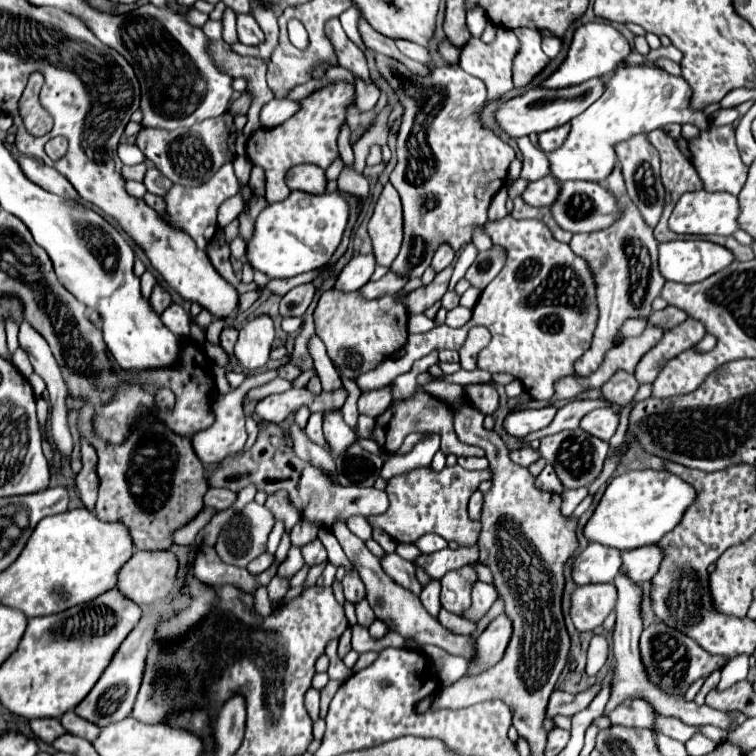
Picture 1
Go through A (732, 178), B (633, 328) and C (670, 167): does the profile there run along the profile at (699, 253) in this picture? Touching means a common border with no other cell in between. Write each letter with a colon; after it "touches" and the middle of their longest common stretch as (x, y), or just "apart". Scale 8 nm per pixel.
A: apart
B: apart
C: touches (668, 240)

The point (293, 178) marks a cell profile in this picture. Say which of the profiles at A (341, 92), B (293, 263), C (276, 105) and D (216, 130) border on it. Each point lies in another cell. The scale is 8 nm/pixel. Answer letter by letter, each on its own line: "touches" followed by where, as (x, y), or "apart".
A: touches (300, 164)
B: touches (308, 192)
C: apart
D: apart

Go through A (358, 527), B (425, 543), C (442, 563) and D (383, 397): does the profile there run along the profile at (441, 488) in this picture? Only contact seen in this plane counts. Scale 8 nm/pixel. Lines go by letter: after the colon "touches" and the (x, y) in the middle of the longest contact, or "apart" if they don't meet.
A: touches (368, 523)
B: touches (435, 534)
C: touches (467, 546)
D: apart

